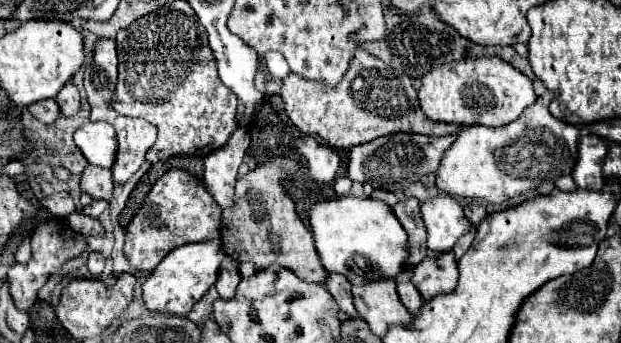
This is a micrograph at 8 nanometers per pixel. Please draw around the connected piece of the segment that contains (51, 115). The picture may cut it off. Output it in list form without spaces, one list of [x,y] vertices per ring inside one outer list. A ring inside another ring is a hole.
[[[45,100],[45,102],[35,102],[33,106],[27,108],[37,120],[41,120],[43,124],[53,124],[59,118],[59,106],[55,100]]]

